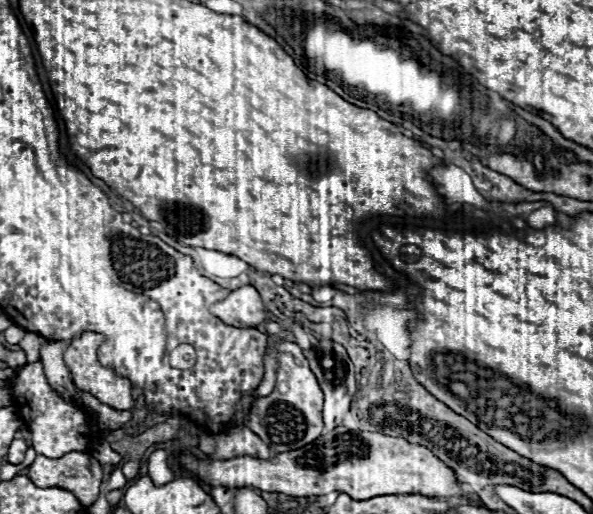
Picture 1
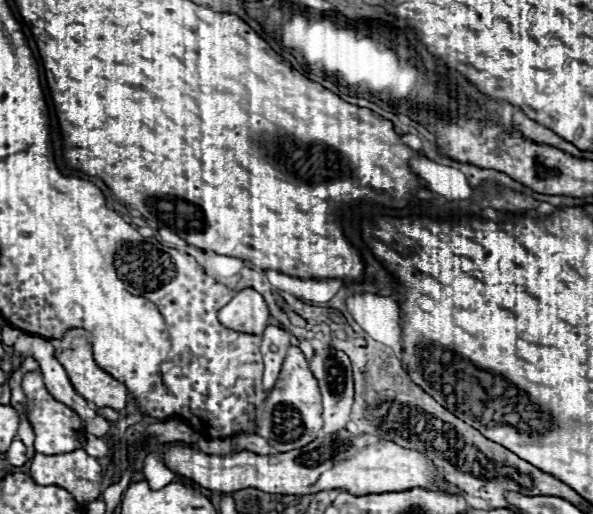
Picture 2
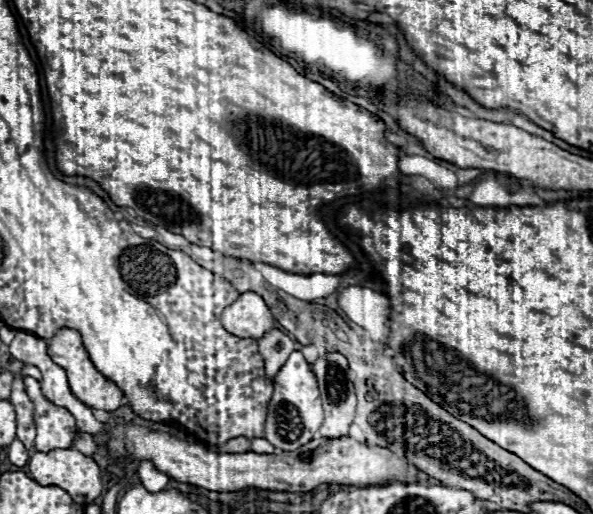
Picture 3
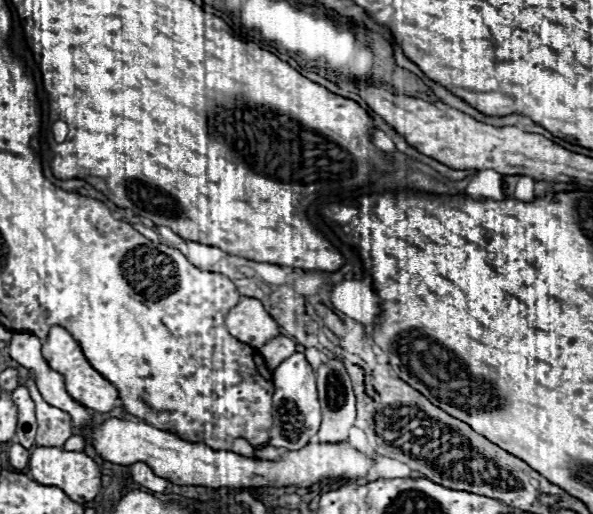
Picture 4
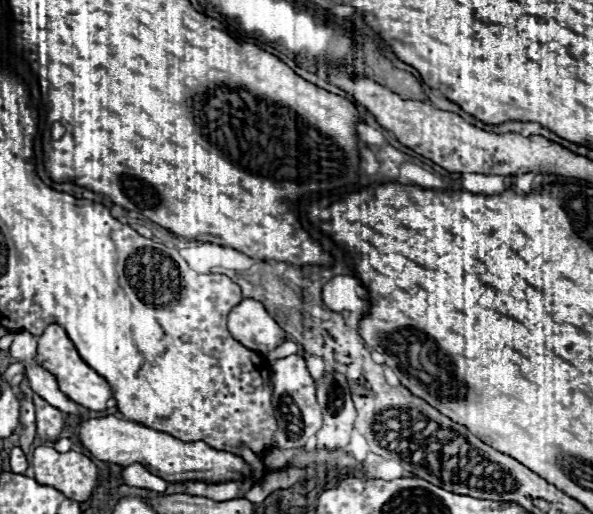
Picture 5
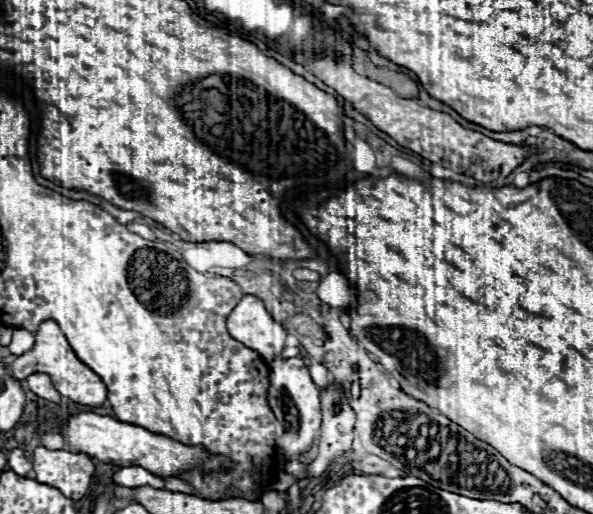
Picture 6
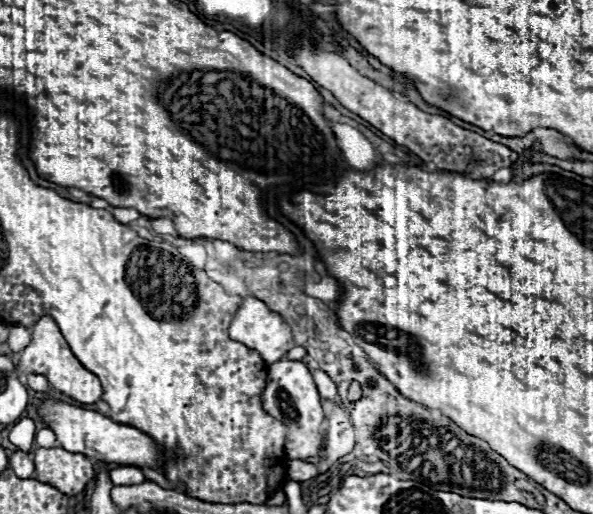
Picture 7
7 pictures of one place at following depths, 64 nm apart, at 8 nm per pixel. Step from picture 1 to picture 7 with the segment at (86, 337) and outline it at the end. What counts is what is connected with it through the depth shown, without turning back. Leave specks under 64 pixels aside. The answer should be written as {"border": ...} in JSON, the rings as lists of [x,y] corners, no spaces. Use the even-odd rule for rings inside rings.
{"border":[[[44,316],[38,320],[38,324],[32,328],[32,342],[28,344],[28,348],[24,348],[20,362],[16,364],[18,374],[44,374],[50,382],[52,388],[60,390],[62,394],[82,402],[82,404],[96,404],[98,400],[102,400],[102,386],[96,374],[92,374],[90,370],[86,370],[76,356],[72,354],[70,346],[66,344],[64,336],[60,334],[56,322],[50,316]]]}

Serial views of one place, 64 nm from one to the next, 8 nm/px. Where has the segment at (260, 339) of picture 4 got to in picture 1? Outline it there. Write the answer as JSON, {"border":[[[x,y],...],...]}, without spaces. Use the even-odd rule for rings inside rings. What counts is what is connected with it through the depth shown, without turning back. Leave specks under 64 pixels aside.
{"border":[[[254,286],[232,290],[224,300],[212,304],[212,314],[236,328],[256,328],[266,320],[266,308]]]}

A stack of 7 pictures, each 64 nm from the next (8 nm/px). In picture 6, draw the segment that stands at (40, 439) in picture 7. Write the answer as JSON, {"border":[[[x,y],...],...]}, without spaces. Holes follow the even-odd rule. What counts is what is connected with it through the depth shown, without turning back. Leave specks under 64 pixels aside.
{"border":[[[46,432],[42,434],[42,444],[50,450],[64,450],[66,448],[66,442],[64,438],[58,434],[58,432]]]}

